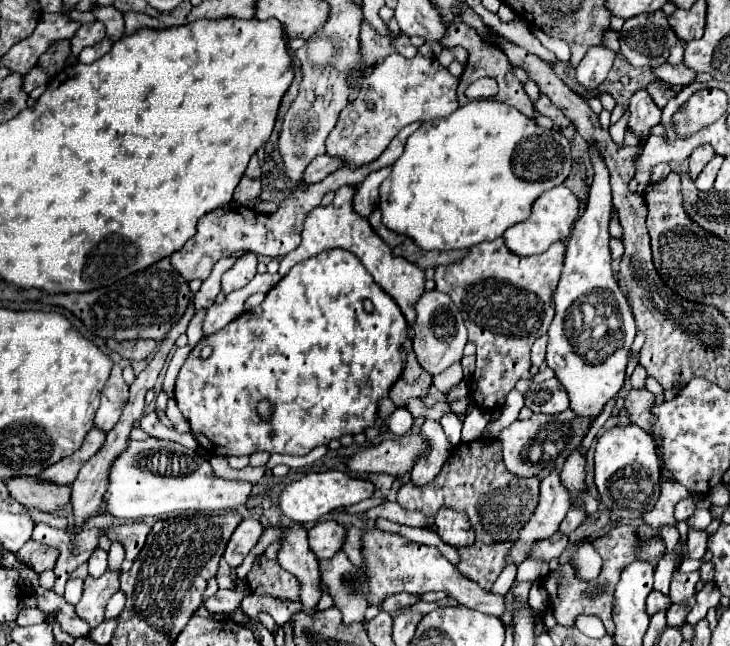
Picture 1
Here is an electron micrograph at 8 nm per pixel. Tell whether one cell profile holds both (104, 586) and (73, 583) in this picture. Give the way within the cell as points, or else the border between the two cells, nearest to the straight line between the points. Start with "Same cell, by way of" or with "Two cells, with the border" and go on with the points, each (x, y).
Two cells, with the border (75, 607), (81, 600), (83, 594), (84, 581)

